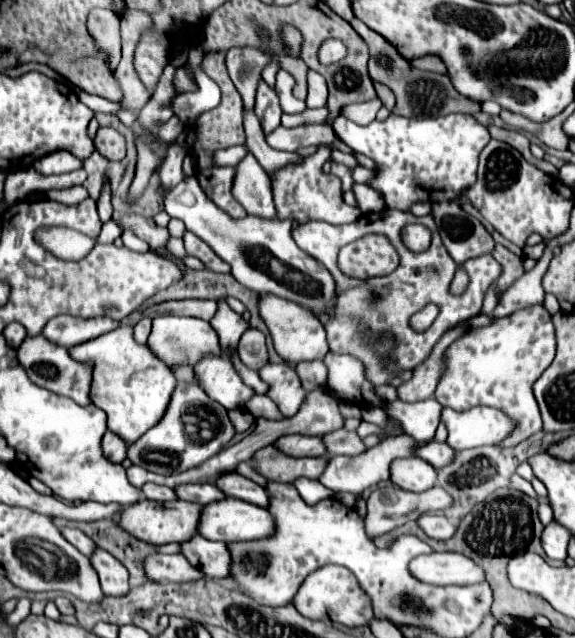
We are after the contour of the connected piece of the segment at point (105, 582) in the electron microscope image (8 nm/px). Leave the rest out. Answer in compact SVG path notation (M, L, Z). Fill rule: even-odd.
M96 549L94 555L90 557L94 569L100 575L100 585L104 595L110 597L124 597L130 587L128 587L128 569L114 559L110 553L106 553L104 549Z

